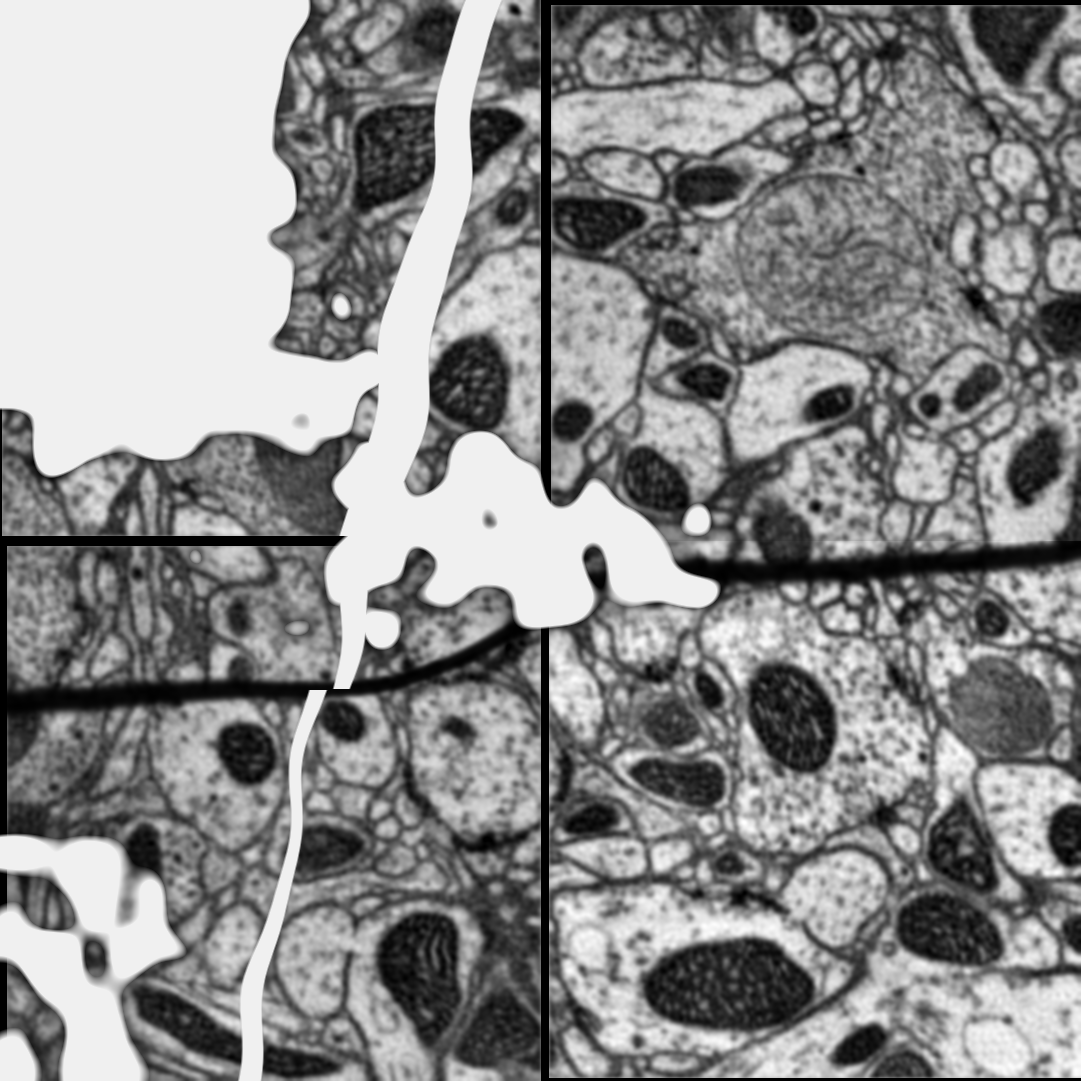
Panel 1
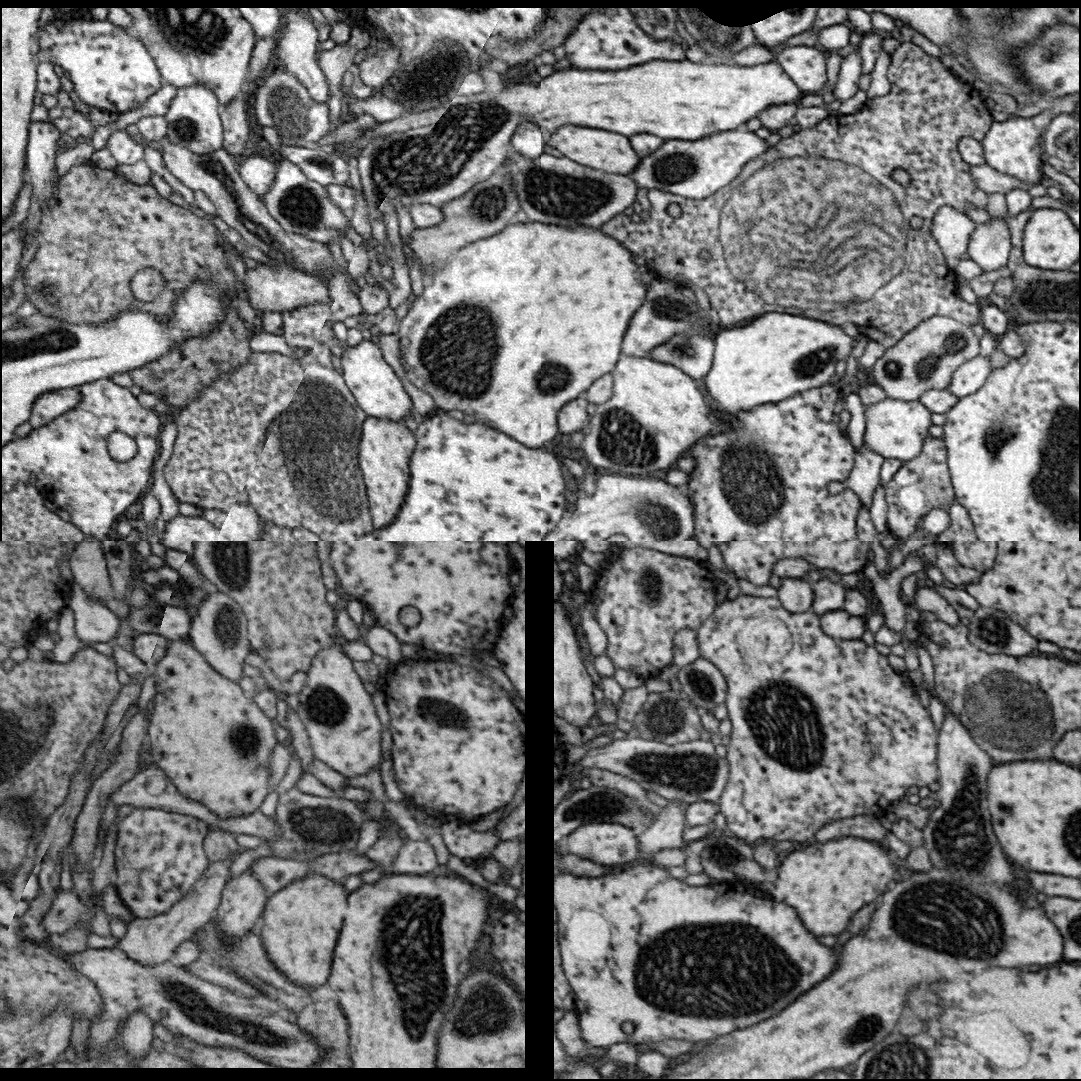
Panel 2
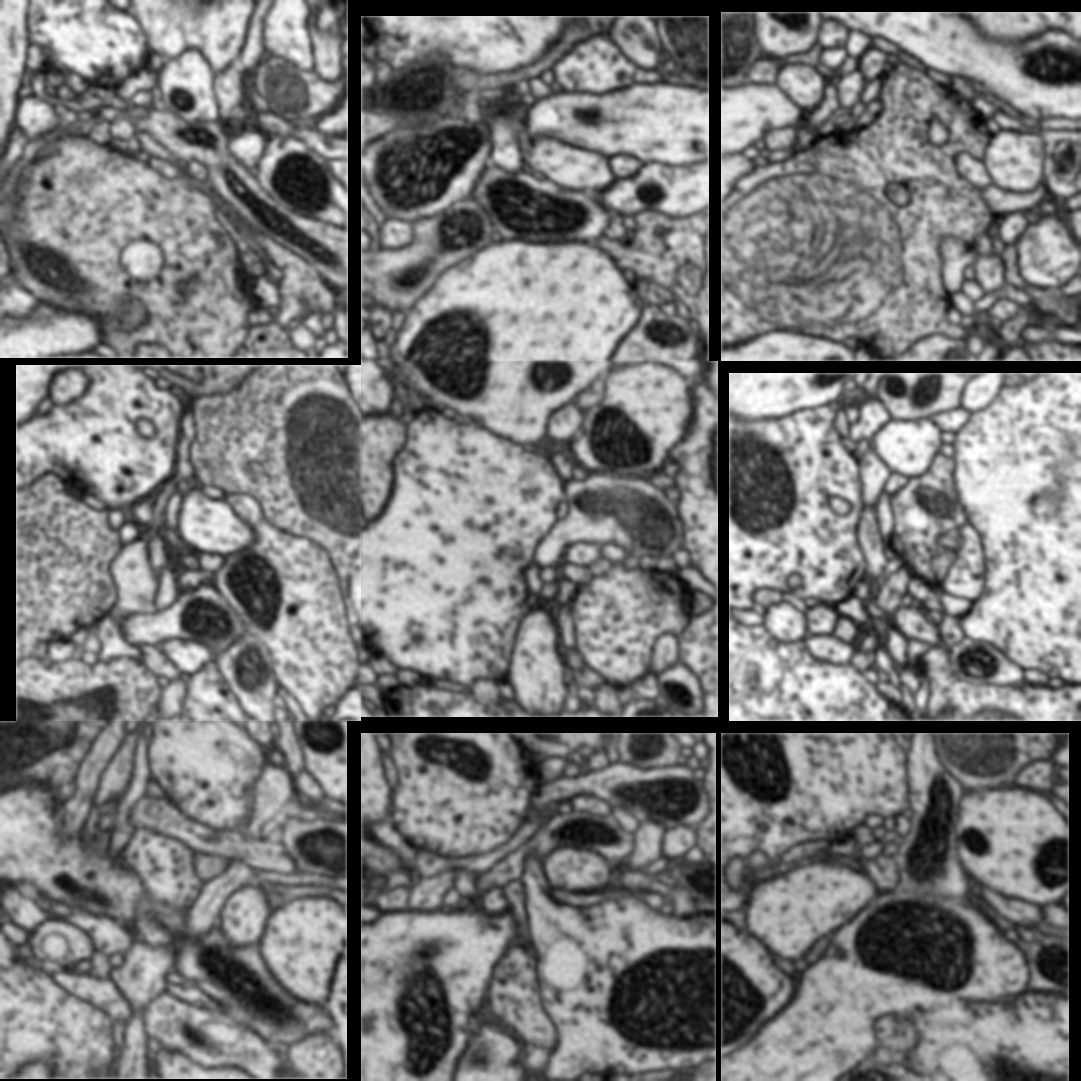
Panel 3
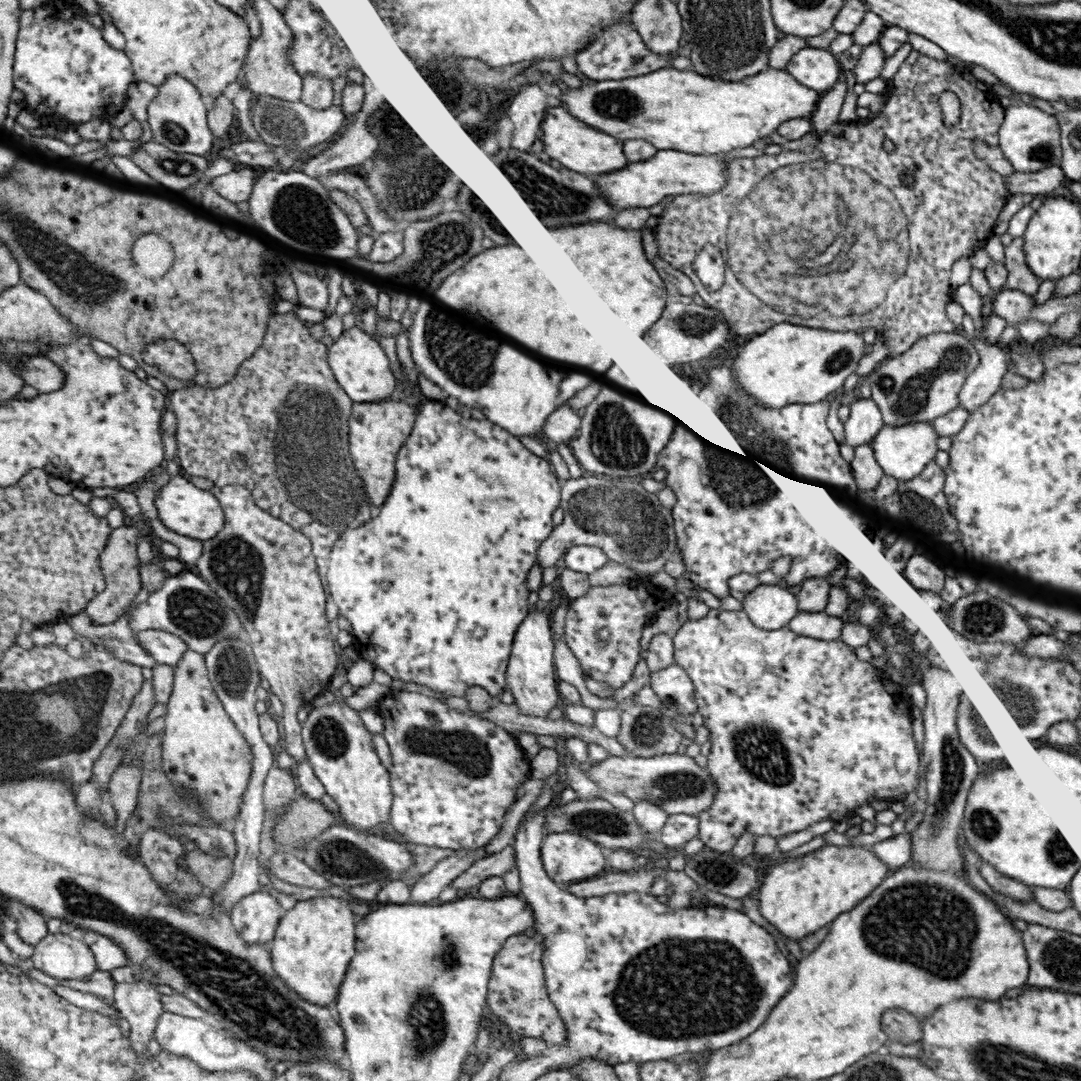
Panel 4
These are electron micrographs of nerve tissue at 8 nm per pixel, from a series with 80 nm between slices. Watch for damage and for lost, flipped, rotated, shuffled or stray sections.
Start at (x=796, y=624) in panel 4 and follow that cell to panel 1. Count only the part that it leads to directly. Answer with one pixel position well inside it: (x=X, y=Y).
(x=836, y=618)

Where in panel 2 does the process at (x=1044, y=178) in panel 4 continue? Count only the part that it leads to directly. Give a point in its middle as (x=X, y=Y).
(x=991, y=182)

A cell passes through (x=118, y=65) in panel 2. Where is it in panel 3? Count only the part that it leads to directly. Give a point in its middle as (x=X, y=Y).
(x=80, y=31)

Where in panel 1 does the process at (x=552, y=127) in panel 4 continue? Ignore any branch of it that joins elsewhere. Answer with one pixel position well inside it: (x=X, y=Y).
(x=619, y=171)

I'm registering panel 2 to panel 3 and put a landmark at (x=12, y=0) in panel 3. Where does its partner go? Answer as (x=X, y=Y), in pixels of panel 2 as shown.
(x=19, y=25)

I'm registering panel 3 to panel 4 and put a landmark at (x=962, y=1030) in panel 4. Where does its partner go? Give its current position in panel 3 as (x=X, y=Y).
(x=962, y=1035)

